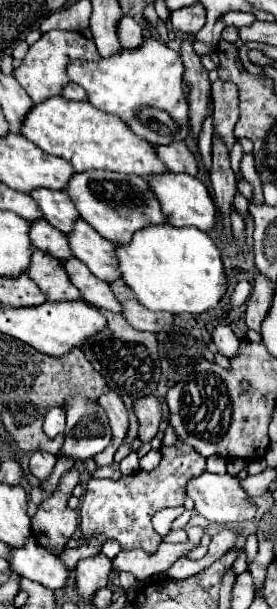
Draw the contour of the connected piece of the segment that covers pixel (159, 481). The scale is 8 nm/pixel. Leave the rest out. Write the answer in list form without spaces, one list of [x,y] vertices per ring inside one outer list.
[[[183,441],[171,447],[161,447],[161,455],[163,459],[159,467],[153,471],[141,469],[133,475],[121,477],[119,481],[97,479],[97,477],[89,479],[79,511],[81,535],[88,539],[89,545],[79,547],[79,549],[63,549],[59,553],[59,559],[65,563],[69,571],[75,569],[77,561],[97,555],[105,539],[119,541],[121,549],[141,547],[147,553],[153,553],[157,549],[157,545],[161,543],[161,537],[151,527],[153,513],[157,513],[161,507],[183,505],[185,503],[185,481],[205,471],[205,459],[191,445]]]

